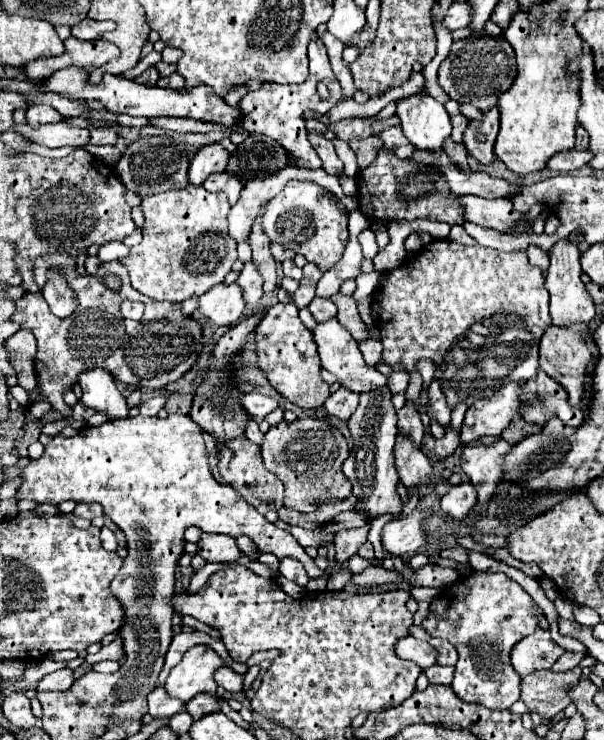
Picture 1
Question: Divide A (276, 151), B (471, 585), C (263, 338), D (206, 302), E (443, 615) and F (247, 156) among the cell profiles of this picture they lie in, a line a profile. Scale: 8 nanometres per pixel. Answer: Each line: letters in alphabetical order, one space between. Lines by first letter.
A F
B E
C
D

